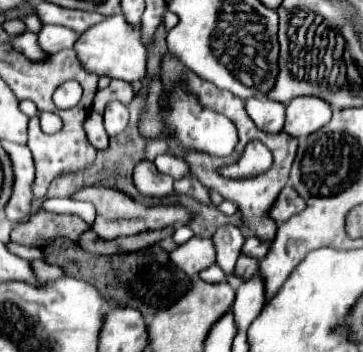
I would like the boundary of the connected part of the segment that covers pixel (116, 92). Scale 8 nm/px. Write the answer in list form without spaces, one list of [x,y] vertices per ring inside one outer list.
[[[111,80],[111,84],[109,84],[107,88],[103,88],[103,90],[97,92],[95,102],[93,102],[93,110],[99,112],[99,114],[103,114],[103,108],[105,108],[107,102],[119,100],[119,102],[123,102],[123,104],[129,104],[129,102],[133,100],[133,96],[135,96],[135,92],[133,92],[133,88],[131,88],[129,82]]]

